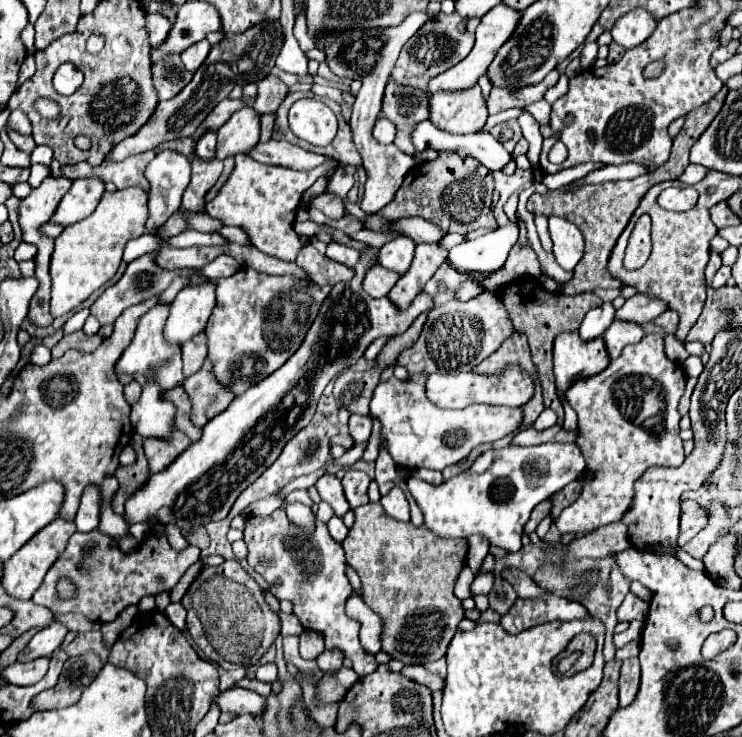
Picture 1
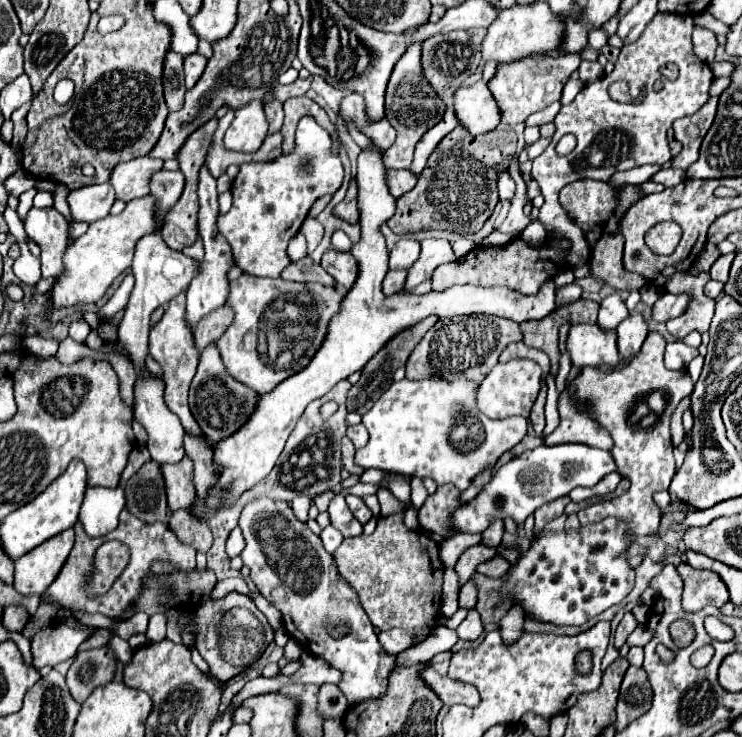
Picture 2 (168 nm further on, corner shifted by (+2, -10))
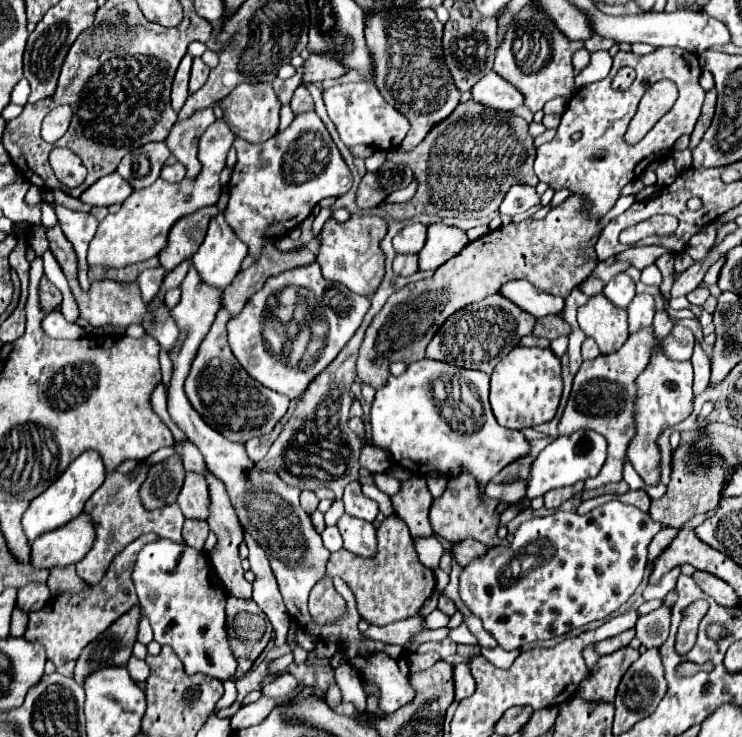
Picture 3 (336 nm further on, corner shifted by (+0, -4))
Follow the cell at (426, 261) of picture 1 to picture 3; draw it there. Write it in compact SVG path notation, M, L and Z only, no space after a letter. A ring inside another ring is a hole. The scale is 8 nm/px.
M431 224L427 230L427 242L419 252L419 270L437 270L459 250L465 248L467 236L463 230L447 224Z

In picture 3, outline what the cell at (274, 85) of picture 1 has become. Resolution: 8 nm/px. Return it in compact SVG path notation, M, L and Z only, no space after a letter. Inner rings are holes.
M311 54L303 64L303 84L321 82L325 78L339 78L347 70L337 62L337 58L329 58L329 54Z

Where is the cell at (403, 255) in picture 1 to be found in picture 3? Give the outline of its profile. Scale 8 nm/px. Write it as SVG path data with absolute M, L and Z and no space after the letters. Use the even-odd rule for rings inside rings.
M411 224L405 226L395 238L393 248L397 254L419 254L419 250L425 246L425 232L427 228L423 224Z

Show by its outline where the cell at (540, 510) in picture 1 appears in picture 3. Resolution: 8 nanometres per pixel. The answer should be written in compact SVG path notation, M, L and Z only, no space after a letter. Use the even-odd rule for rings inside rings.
M577 482L577 486L549 490L549 494L545 494L545 508L559 508L565 500L573 498L575 494L581 494L581 490L583 490L583 482Z

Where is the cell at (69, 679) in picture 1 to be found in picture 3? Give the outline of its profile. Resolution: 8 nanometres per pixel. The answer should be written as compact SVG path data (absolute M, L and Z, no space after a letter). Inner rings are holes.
M133 606L127 614L115 620L103 634L99 634L97 640L85 646L75 666L73 678L77 684L83 686L85 678L101 668L127 664L133 650L133 642L137 638L139 618L141 618L141 608Z

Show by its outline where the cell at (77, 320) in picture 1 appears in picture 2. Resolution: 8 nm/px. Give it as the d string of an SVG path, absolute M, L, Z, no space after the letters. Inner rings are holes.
M129 272L129 274L125 276L125 280L121 282L121 286L117 288L117 292L113 294L113 298L111 298L99 312L101 312L101 314L107 314L107 316L113 316L113 314L117 314L119 310L123 310L125 304L127 304L127 300L129 300L129 294L131 294L131 290L133 290L133 284L135 284L135 278L133 278L133 274Z

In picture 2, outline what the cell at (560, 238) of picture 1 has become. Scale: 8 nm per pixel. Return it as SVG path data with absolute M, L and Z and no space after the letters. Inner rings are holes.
M657 14L637 42L625 44L619 52L615 68L611 74L605 74L599 82L587 84L569 106L563 106L561 112L555 116L557 132L547 146L547 150L533 160L531 176L541 186L541 194L545 204L541 208L539 220L545 224L551 236L567 236L571 240L571 252L567 252L567 260L571 260L571 268L579 268L589 258L589 244L585 240L585 232L571 220L561 204L557 204L559 190L579 178L595 178L609 186L613 186L611 176L621 170L631 170L643 164L659 164L671 160L671 150L667 144L667 130L677 118L695 114L707 100L709 100L709 86L713 74L709 66L699 60L693 52L691 44L693 32L693 18L679 16L679 14ZM667 62L679 66L679 78L675 82L665 82L661 92L653 90L655 80L661 78L659 68ZM625 80L631 88L633 104L613 102L607 94L607 86L611 82ZM573 134L577 138L577 146L567 156L557 156L555 146L557 138Z

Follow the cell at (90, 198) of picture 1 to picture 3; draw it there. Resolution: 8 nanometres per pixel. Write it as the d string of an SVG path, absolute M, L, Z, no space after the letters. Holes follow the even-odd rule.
M107 174L105 178L99 178L93 186L89 186L79 200L89 204L89 206L111 206L111 204L121 204L129 198L133 188L117 174Z

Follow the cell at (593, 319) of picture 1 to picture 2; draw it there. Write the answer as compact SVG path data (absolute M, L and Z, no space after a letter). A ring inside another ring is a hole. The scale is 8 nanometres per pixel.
M613 292L609 294L607 298L603 298L601 306L599 306L599 326L603 328L617 328L621 320L625 320L629 316L627 312L627 306L625 306L625 300Z

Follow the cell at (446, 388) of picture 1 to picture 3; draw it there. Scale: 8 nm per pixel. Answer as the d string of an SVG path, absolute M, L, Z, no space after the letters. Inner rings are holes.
M513 348L491 374L491 408L501 426L523 430L553 418L561 398L561 362L547 348Z

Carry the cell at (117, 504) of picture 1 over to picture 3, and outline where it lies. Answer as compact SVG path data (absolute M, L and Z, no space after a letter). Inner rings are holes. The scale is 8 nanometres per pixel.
M171 456L149 468L145 484L141 484L141 502L147 510L173 504L183 486L183 464L179 456Z

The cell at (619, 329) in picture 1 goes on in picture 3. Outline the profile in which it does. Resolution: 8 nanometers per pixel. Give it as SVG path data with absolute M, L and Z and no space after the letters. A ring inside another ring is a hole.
M637 294L627 308L629 312L629 332L635 334L637 330L651 326L655 316L655 302L651 294Z

